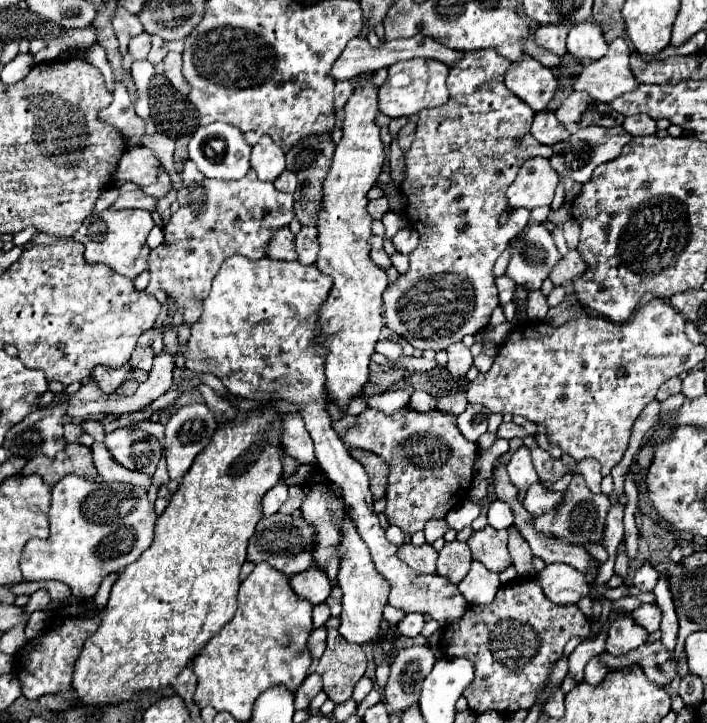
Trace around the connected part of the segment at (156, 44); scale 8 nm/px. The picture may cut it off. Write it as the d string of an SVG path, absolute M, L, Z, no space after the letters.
M153 37L153 43L151 43L151 51L149 51L149 55L147 55L147 59L153 63L153 65L157 65L157 63L161 63L163 59L165 59L165 55L169 53L169 49L167 49L167 43L161 39L161 37Z

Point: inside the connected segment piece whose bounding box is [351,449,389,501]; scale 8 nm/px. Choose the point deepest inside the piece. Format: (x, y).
(377, 469)

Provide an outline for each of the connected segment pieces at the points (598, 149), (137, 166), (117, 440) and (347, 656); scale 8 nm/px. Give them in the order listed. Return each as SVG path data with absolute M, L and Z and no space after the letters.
M591 125L591 127L585 127L585 129L579 129L577 133L573 133L567 141L563 143L557 143L555 145L555 155L549 159L551 161L551 167L555 167L555 171L561 175L561 177L571 177L573 181L577 183L587 183L591 179L591 173L597 165L601 163L607 163L615 157L621 155L623 147L631 141L631 135L621 127L597 127L597 125Z
M135 147L123 153L119 167L115 171L115 185L121 187L125 181L133 181L139 187L151 185L157 181L161 161L147 147Z
M119 427L105 435L105 443L113 457L127 469L153 475L161 459L161 443L135 427Z
M331 617L327 621L327 649L317 667L317 673L323 677L323 691L333 703L345 703L351 699L367 663L363 649L349 645L339 635L339 623L339 617Z

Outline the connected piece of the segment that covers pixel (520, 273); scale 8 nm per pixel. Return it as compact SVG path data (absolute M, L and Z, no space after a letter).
M541 223L529 227L521 239L513 239L509 247L513 255L507 275L525 289L541 289L551 269L561 261L551 233Z

